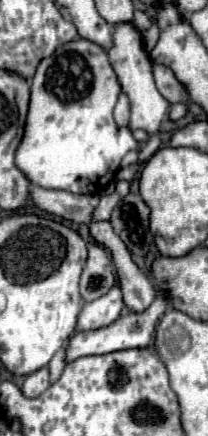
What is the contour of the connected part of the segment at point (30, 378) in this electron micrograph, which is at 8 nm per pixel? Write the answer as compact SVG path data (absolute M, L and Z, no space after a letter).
M40 368L34 374L28 374L26 376L26 380L22 384L22 392L28 398L34 398L34 396L42 394L48 386L50 386L50 382L48 382L48 368Z

